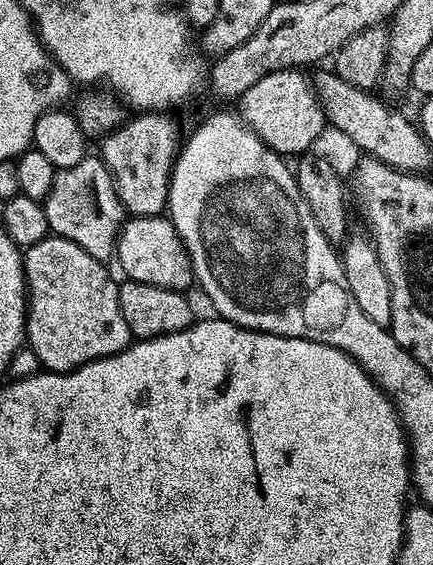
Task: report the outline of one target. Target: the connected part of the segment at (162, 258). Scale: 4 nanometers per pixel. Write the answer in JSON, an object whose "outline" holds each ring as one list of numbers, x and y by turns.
{"outline":[[162,214,131,217,118,234,116,262,122,265,125,277,132,282,143,282,160,286,165,290,189,291,194,282,194,269,188,252,171,224,169,217]]}

